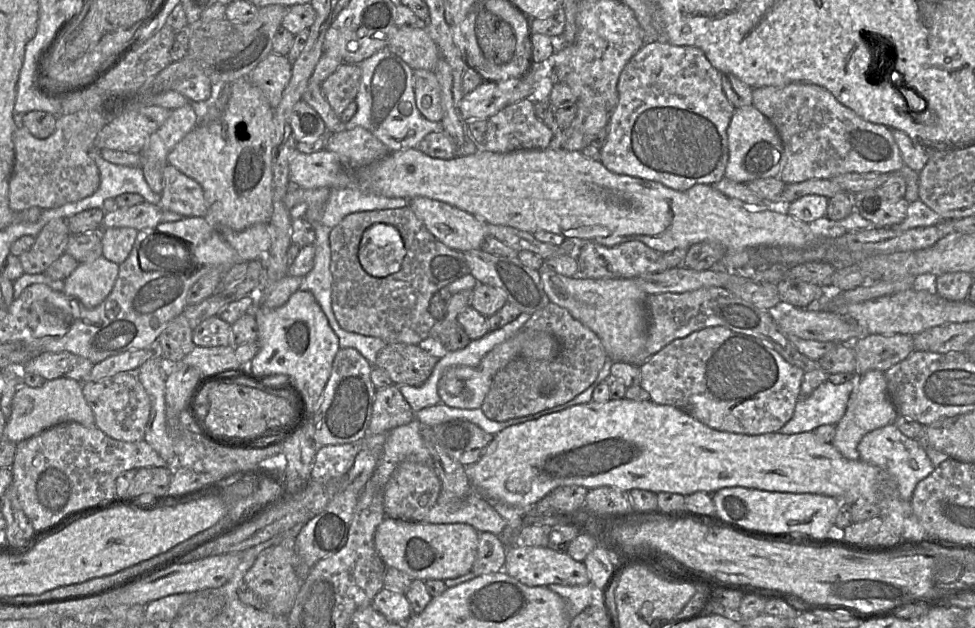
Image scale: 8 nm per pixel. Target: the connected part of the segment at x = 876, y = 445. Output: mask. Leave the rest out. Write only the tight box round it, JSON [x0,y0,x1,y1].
[857,423,934,501]

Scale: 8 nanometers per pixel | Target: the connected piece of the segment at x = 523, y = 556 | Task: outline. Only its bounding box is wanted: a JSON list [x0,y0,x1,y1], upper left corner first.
[503,546,590,587]

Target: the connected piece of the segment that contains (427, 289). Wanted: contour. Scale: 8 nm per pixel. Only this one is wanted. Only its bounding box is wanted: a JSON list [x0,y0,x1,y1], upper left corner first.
[329,206,471,346]

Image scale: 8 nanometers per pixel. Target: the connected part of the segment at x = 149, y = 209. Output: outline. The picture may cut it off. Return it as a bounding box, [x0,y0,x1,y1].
[102,200,162,231]

